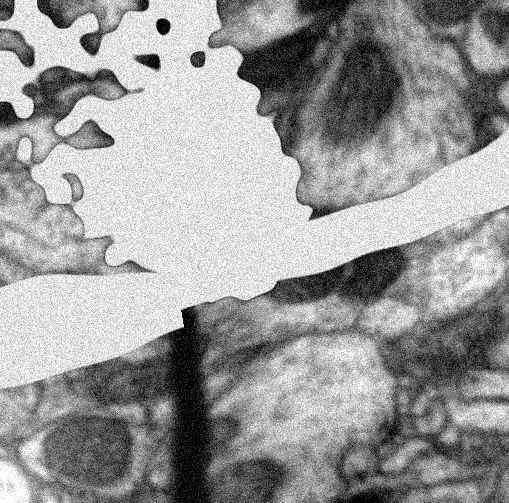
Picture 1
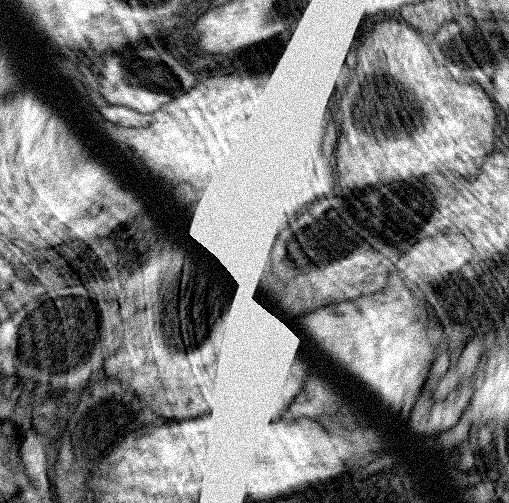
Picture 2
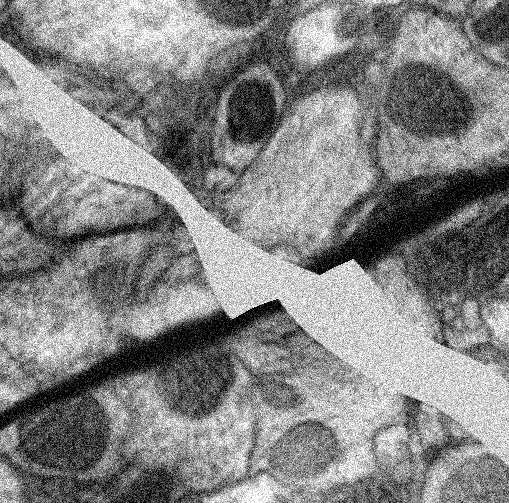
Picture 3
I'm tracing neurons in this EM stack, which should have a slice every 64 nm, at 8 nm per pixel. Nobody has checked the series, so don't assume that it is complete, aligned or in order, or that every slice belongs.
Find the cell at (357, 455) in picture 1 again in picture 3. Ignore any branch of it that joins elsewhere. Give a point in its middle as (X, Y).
(391, 444)

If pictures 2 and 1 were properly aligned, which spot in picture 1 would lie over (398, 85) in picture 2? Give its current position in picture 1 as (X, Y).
(381, 47)

